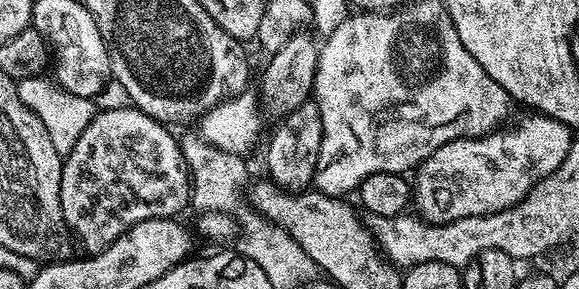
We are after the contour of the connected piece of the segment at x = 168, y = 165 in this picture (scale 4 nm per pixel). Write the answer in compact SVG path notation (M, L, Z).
M127 107L128 109L104 109L95 114L91 122L80 135L78 141L74 143L74 147L63 158L64 170L62 171L62 179L60 180L60 210L64 216L65 226L77 238L85 237L88 240L89 254L100 253L106 246L111 245L118 236L118 228L116 229L116 221L121 221L121 226L127 227L137 225L146 219L158 219L159 217L175 218L176 213L180 213L184 208L188 209L192 199L192 177L188 170L186 159L183 157L183 152L180 150L180 143L177 134L172 134L167 124L162 121L156 121L150 115L146 115L140 109L135 107Z

